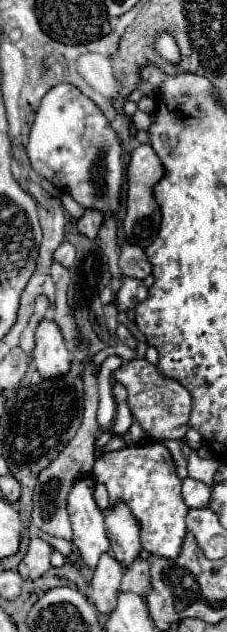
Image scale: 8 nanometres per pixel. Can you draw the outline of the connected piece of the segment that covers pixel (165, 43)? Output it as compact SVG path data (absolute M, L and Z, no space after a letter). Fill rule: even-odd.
M159 33L157 41L155 41L155 47L161 53L161 57L165 57L165 59L169 59L173 63L179 61L179 47L177 47L175 39L169 33Z

